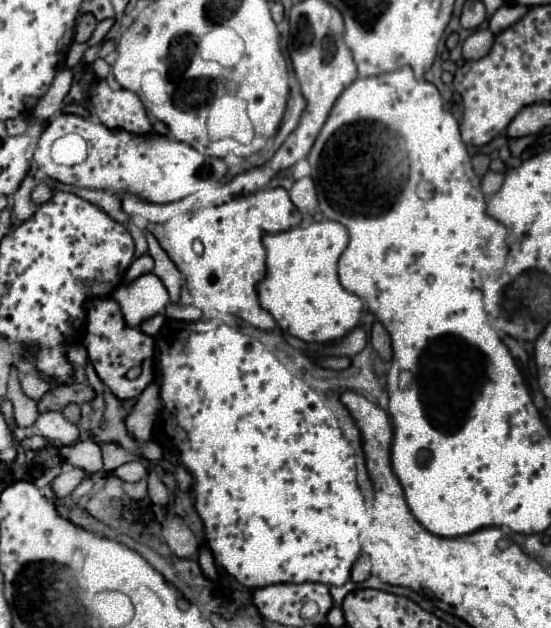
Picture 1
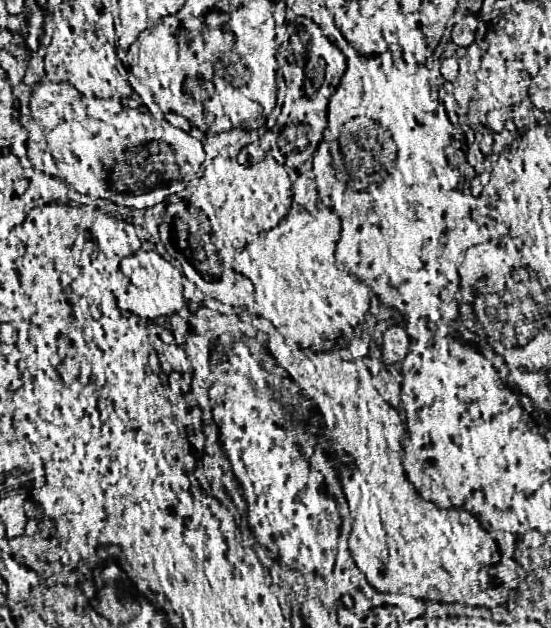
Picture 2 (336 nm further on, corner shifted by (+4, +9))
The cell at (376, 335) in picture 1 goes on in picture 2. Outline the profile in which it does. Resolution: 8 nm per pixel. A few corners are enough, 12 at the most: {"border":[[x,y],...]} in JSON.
{"border":[[400,324],[384,332],[382,358],[400,364],[408,354],[408,336]]}

